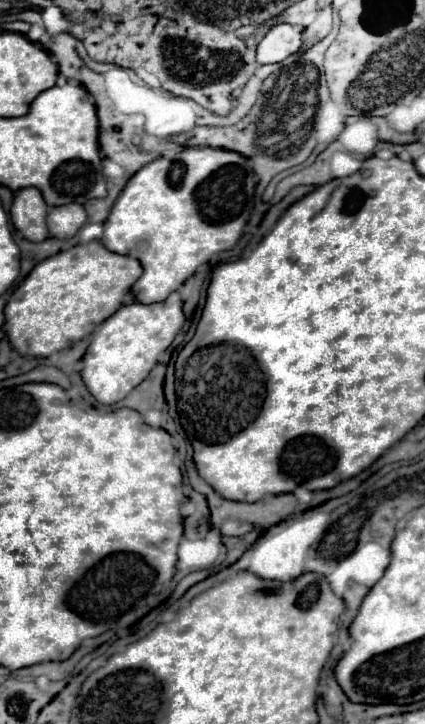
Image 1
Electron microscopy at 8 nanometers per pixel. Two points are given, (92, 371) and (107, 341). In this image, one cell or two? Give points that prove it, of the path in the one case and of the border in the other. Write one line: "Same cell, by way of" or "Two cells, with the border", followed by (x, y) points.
Same cell, by way of (91, 370)

